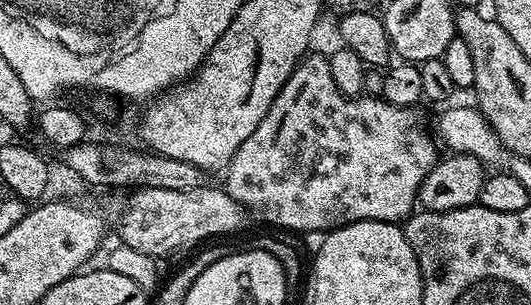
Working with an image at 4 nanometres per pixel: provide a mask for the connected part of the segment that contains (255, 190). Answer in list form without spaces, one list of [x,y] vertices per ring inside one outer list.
[[[306,56],[293,70],[293,74],[289,76],[287,83],[283,83],[275,103],[271,103],[267,115],[263,115],[263,123],[259,123],[259,127],[255,127],[255,131],[251,131],[251,139],[247,139],[243,143],[243,147],[239,147],[239,151],[235,151],[235,155],[229,160],[229,164],[223,173],[223,176],[225,176],[225,182],[223,182],[225,192],[229,193],[231,199],[235,199],[238,205],[246,210],[254,209],[255,212],[262,213],[267,220],[274,221],[275,224],[282,225],[285,229],[298,229],[301,233],[313,233],[316,229],[328,231],[338,223],[348,223],[350,221],[404,222],[414,212],[415,206],[418,204],[417,192],[421,190],[423,179],[431,171],[431,167],[437,165],[439,160],[438,142],[432,136],[429,138],[421,130],[421,121],[417,118],[418,110],[416,108],[400,109],[391,103],[382,101],[380,97],[370,97],[368,95],[344,97],[339,91],[339,87],[335,87],[335,79],[331,79],[328,56],[313,56]]]

